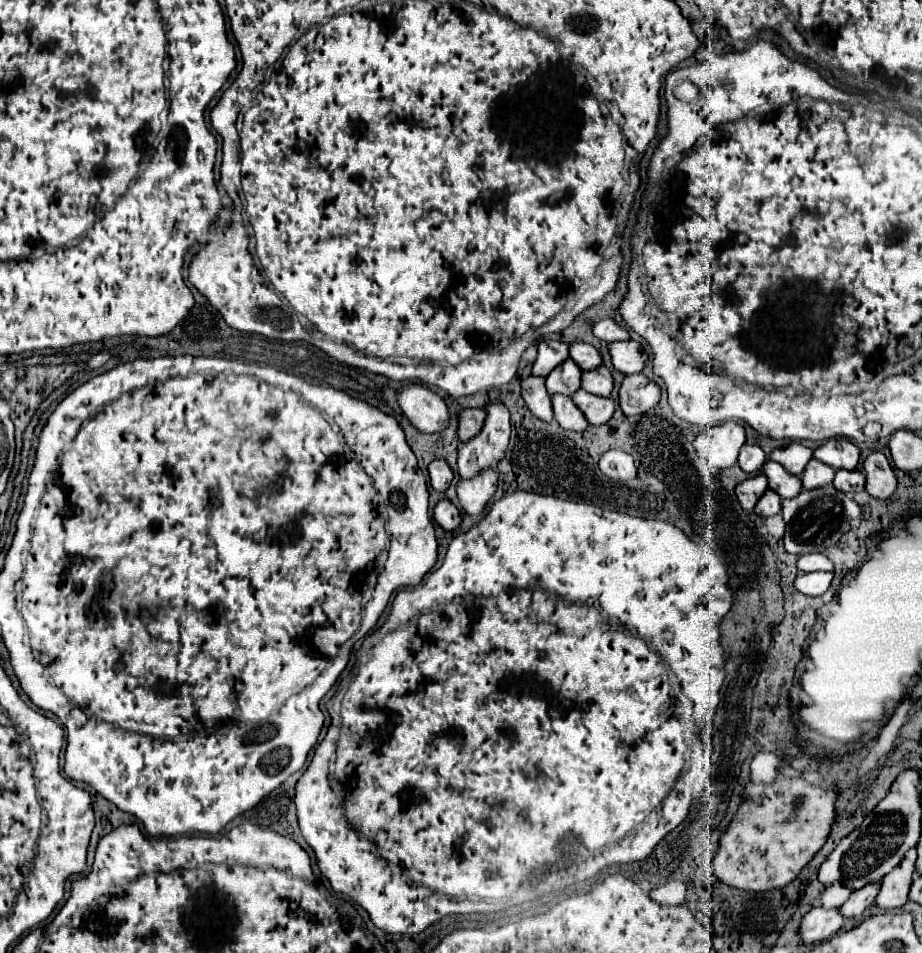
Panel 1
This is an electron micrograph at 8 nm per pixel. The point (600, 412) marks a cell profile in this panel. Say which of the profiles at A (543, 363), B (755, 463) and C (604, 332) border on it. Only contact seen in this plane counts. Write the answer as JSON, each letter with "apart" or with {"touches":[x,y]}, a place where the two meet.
{"A":"apart","B":"apart","C":"apart"}

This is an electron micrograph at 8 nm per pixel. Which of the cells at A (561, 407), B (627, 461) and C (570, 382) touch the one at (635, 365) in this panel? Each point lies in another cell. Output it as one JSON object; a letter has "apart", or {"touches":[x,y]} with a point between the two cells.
{"A":"apart","B":"apart","C":"apart"}

